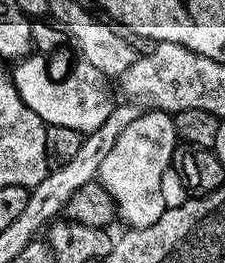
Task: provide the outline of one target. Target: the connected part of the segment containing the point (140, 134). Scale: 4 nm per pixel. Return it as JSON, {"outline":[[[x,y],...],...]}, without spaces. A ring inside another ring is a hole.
{"outline":[[[154,108],[146,109],[144,114],[132,121],[123,132],[119,133],[119,138],[112,145],[111,152],[104,157],[99,181],[103,188],[107,188],[107,192],[113,198],[113,203],[117,205],[120,221],[125,221],[126,227],[134,230],[147,228],[147,224],[155,224],[155,220],[159,220],[159,216],[163,216],[166,209],[162,195],[163,172],[166,172],[171,166],[173,150],[178,144],[179,139],[175,132],[173,114]]]}

